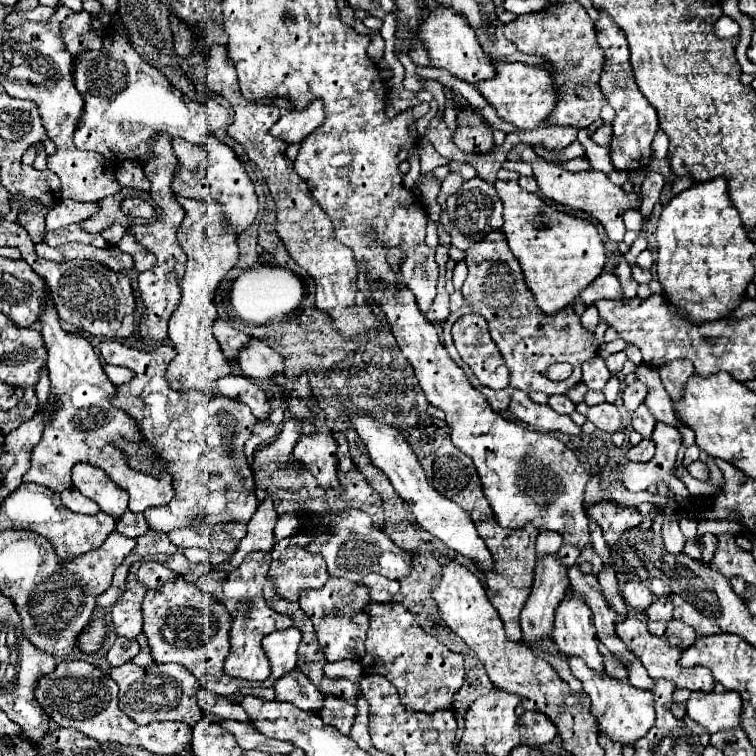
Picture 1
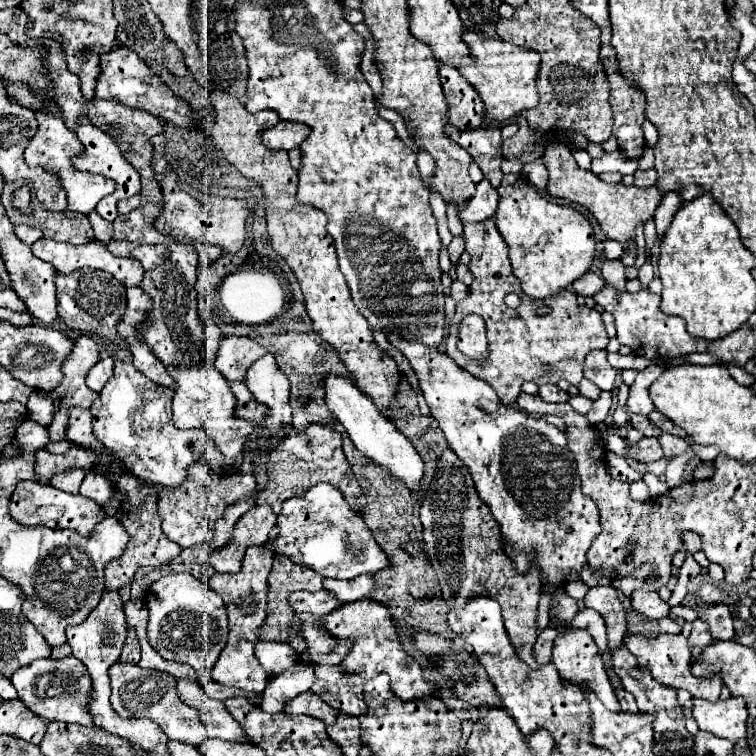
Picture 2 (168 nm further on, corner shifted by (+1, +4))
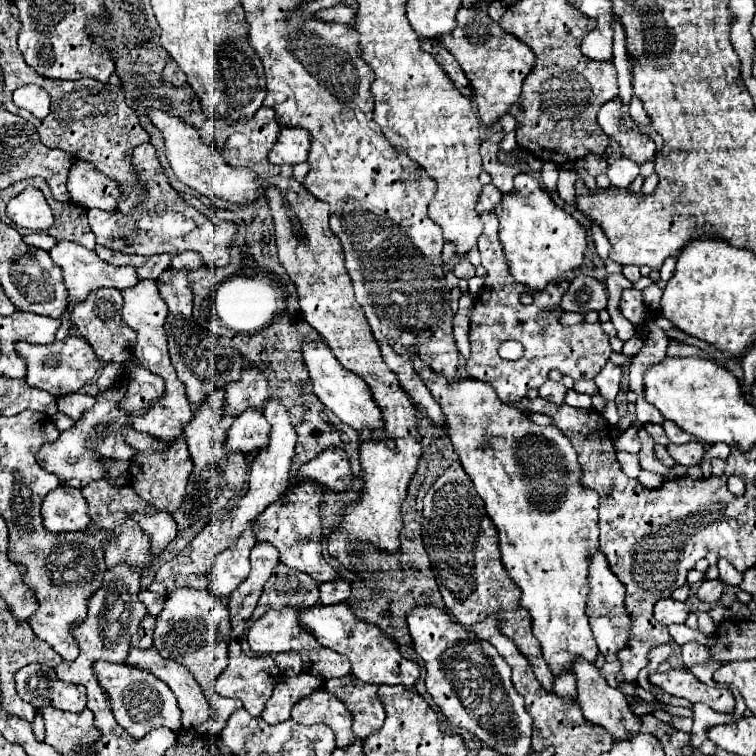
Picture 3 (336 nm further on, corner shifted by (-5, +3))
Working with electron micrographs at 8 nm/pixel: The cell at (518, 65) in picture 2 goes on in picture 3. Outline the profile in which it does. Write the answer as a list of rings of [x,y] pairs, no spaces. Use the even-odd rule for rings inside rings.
[[[464,6],[456,14],[456,28],[448,34],[438,36],[438,40],[450,50],[450,54],[458,60],[466,78],[470,80],[472,98],[476,102],[482,124],[490,126],[498,122],[498,118],[506,114],[506,108],[510,108],[510,104],[518,100],[522,82],[534,66],[534,52],[510,32],[504,32],[500,24],[494,22],[484,10]]]

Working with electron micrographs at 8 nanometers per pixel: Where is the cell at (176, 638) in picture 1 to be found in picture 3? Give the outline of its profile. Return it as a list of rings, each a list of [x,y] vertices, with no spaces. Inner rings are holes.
[[[190,588],[174,590],[166,600],[164,610],[156,618],[154,648],[160,652],[160,656],[170,658],[190,670],[190,674],[200,684],[212,708],[212,716],[204,722],[204,726],[196,730],[200,734],[220,734],[230,718],[230,704],[240,704],[240,700],[218,696],[218,692],[214,690],[216,676],[224,670],[224,664],[228,664],[228,642],[230,642],[228,608],[220,600],[214,600],[214,596],[210,596],[206,590]]]

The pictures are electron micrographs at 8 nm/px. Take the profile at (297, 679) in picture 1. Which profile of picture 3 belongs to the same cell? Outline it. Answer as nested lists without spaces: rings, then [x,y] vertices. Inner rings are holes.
[[[318,688],[312,694],[300,698],[292,708],[292,720],[298,724],[326,724],[336,734],[340,748],[352,746],[356,736],[352,732],[352,712],[346,704],[330,694],[326,688]]]

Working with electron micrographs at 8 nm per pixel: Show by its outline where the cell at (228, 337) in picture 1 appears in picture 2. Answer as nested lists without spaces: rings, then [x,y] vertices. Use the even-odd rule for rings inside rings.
[[[228,335],[222,337],[220,341],[220,349],[214,365],[228,381],[242,381],[250,363],[254,363],[264,353],[266,353],[264,347],[258,345],[254,339]]]

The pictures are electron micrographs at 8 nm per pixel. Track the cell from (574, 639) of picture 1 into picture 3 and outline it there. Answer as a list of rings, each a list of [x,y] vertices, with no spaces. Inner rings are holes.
[[[576,660],[574,664],[574,676],[578,682],[578,704],[582,708],[584,718],[590,724],[606,728],[606,732],[612,734],[614,740],[630,740],[632,734],[640,732],[640,718],[636,718],[630,710],[630,704],[622,696],[618,688],[610,688],[608,682],[600,676],[598,668],[586,660]]]

